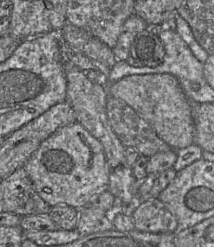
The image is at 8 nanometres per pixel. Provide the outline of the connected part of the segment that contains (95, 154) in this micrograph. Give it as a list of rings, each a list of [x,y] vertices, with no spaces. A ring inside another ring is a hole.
[[[77,121],[43,141],[24,168],[35,191],[51,207],[66,205],[80,210],[94,196],[108,191],[108,165],[103,146]]]

